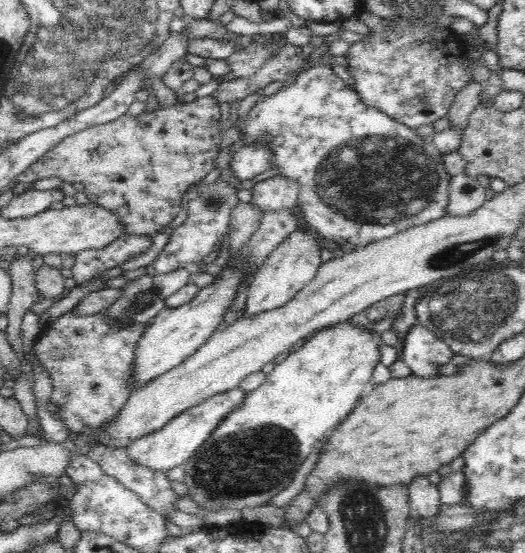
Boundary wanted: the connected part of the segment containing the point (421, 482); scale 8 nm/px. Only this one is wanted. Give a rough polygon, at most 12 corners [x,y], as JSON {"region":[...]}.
{"region":[[428,477],[407,487],[411,507],[420,517],[434,518],[443,504]]}

